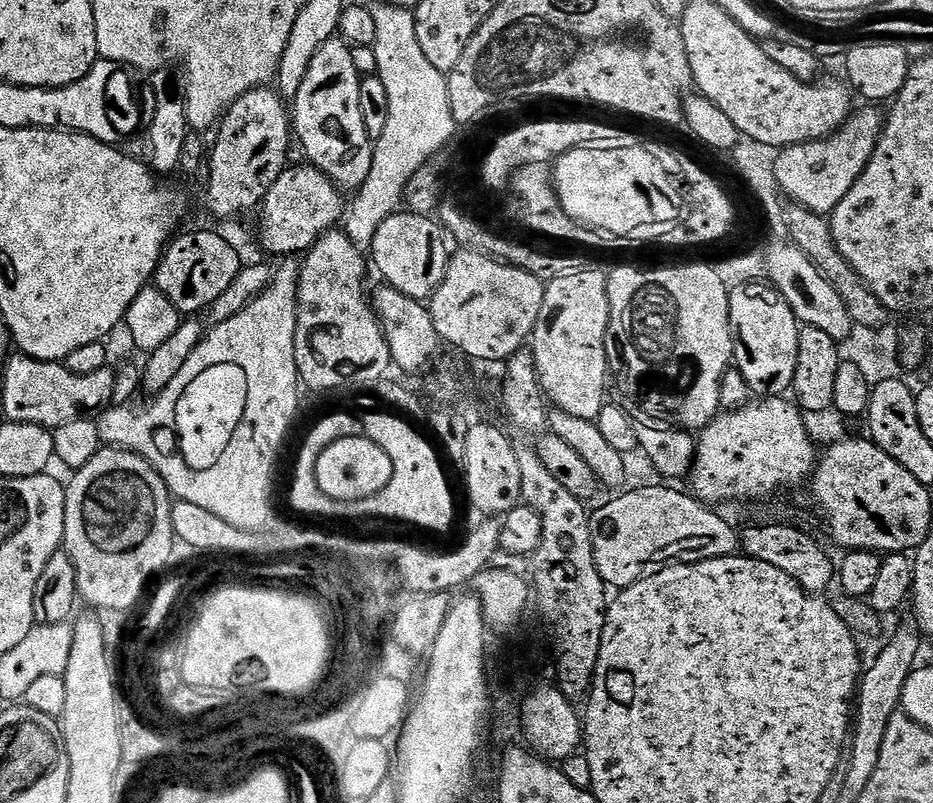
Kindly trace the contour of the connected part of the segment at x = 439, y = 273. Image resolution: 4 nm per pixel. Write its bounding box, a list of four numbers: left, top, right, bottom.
[370,210,450,302]

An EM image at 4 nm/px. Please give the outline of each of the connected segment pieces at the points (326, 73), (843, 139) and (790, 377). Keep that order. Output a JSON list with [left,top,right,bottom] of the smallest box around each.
[[294,38,374,189],[774,107,885,214],[728,283,802,398]]

